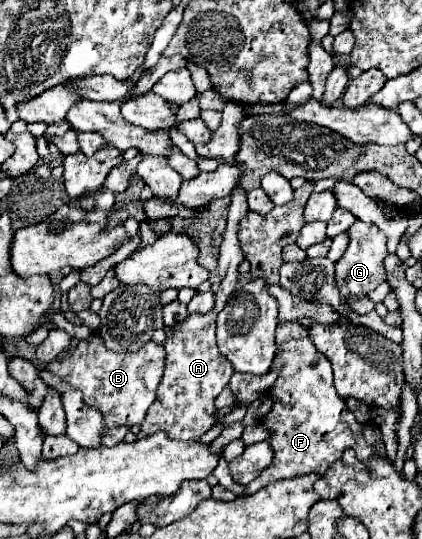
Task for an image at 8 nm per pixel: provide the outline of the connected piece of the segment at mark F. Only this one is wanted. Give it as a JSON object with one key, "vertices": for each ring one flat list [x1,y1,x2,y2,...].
{"vertices":[[280,322,276,326,276,356,270,370,278,374,276,384,266,390,274,404,272,410,260,418,260,424,270,432,266,442,274,448,274,458,272,464,246,486,246,494,254,494,282,478,296,478,310,472,322,476,346,448,354,448,362,462,372,456,372,448,362,438,362,424,356,422,354,414,336,394,328,358,316,350,302,324]]}

